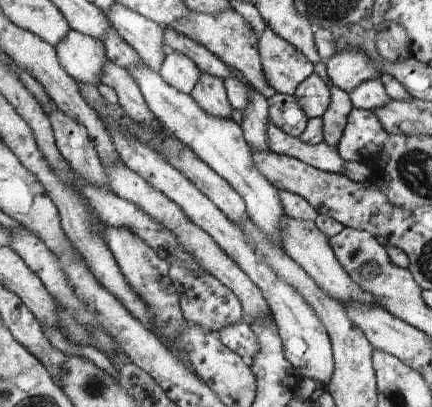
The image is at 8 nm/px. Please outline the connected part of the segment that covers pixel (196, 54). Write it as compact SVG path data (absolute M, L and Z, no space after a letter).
M165 29L165 45L176 52L180 52L192 59L198 68L207 75L222 78L234 77L230 67L226 66L216 55L210 53L201 44L195 43L182 35L178 36L174 31Z

